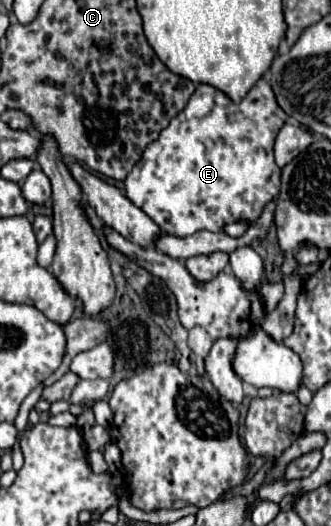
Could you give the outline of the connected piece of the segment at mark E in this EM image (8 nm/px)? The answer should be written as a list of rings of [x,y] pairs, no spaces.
[[[259,79],[241,103],[233,103],[225,93],[211,85],[197,85],[195,93],[187,101],[185,109],[171,119],[171,123],[159,133],[159,139],[153,141],[137,165],[125,179],[127,197],[143,209],[165,233],[175,237],[187,237],[195,231],[221,231],[227,223],[255,221],[263,205],[277,197],[281,169],[273,159],[273,141],[279,129],[285,125],[285,111],[277,105],[271,85],[265,79]]]

